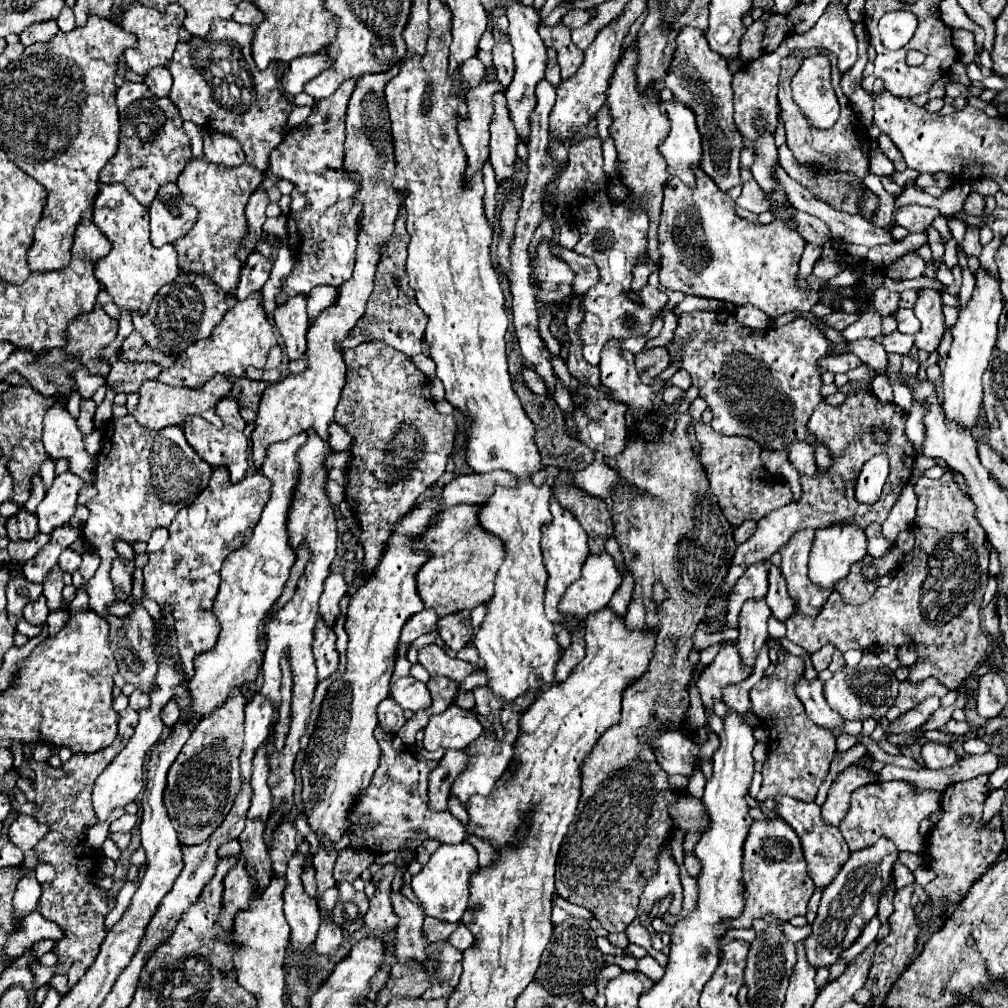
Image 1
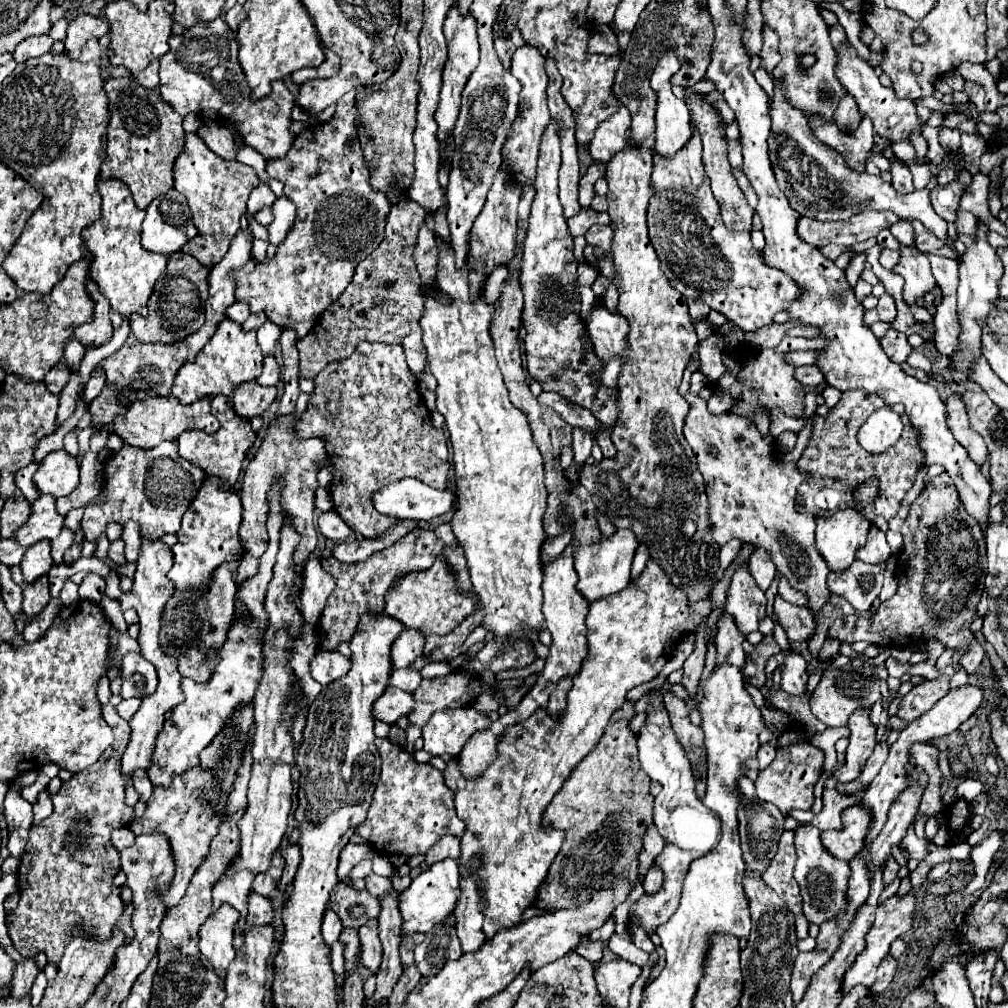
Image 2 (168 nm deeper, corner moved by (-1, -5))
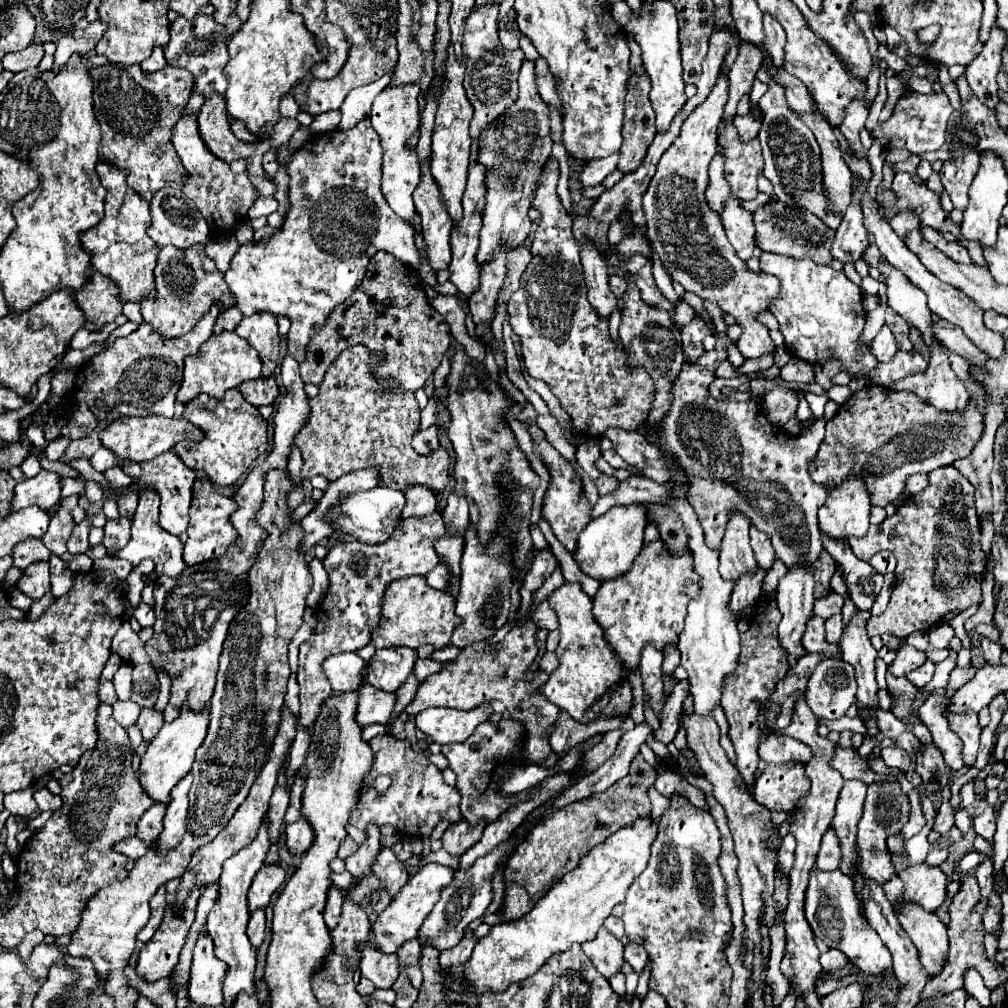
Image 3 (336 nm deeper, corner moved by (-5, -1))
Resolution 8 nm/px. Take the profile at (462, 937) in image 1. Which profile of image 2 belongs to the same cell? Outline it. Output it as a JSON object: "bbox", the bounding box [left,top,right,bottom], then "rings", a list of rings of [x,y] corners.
{"bbox":[455,867,485,951],"rings":[[[465,867],[461,871],[461,899],[455,909],[455,931],[459,935],[463,951],[477,951],[485,943],[483,935],[483,901],[479,899],[475,881],[467,873]]]}

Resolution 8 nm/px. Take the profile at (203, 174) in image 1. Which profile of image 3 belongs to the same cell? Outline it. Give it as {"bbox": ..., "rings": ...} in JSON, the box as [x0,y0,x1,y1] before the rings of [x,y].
{"bbox":[171,113,257,235],"rings":[[[193,113],[183,115],[173,131],[171,137],[177,155],[181,157],[185,169],[189,171],[189,181],[183,187],[183,193],[195,201],[197,209],[203,213],[205,221],[211,225],[213,235],[231,235],[235,231],[235,227],[247,217],[247,209],[251,207],[251,203],[257,199],[257,191],[253,189],[249,175],[241,173],[241,175],[233,175],[229,165],[225,161],[215,159],[215,155],[205,147],[203,139],[199,137],[199,129],[197,129],[197,117]]]}

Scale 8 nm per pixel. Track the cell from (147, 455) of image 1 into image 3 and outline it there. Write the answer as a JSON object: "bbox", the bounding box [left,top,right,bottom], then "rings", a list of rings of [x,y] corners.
{"bbox":[123,451,195,535],"rings":[[[167,451],[167,453],[159,455],[159,457],[155,457],[153,461],[145,461],[145,463],[131,463],[131,461],[127,461],[127,463],[123,463],[123,471],[127,475],[137,477],[137,483],[141,487],[149,487],[149,489],[159,493],[159,497],[161,497],[161,515],[159,515],[161,529],[165,529],[171,535],[185,533],[187,523],[189,523],[191,485],[195,481],[193,469],[183,465],[183,461],[173,451]]]}

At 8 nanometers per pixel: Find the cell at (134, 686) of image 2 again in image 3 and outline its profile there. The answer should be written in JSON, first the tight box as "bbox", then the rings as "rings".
{"bbox":[131,665,159,707],"rings":[[[133,665],[131,701],[139,707],[153,707],[159,697],[159,679],[151,665]]]}

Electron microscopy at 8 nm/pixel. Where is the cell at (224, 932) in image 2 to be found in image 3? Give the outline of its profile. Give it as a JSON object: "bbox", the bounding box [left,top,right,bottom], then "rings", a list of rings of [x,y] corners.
{"bbox":[189,935,227,1007],"rings":[[[201,935],[193,949],[193,963],[189,973],[189,999],[199,1007],[213,1007],[223,1003],[223,977],[227,965],[213,953],[213,941],[209,935]]]}

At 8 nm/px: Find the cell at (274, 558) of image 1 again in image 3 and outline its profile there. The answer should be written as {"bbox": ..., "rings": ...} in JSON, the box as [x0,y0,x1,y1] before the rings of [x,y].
{"bbox":[139,705,209,805],"rings":[[[185,705],[181,709],[181,715],[173,723],[163,725],[163,729],[155,735],[155,741],[149,743],[149,749],[141,757],[141,765],[139,765],[139,785],[151,797],[153,803],[167,805],[171,801],[171,789],[191,771],[191,765],[195,761],[195,751],[207,735],[207,725],[209,725],[207,711],[195,715]]]}

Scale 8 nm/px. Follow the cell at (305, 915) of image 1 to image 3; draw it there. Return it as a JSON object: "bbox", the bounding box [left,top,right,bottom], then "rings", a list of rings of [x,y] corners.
{"bbox":[287,817,311,853],"rings":[[[303,817],[287,823],[287,847],[291,853],[305,853],[311,847],[311,825]]]}

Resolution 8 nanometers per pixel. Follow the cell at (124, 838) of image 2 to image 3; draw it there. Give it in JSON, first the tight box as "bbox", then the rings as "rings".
{"bbox":[117,837,147,859],"rings":[[[131,837],[131,839],[125,839],[123,843],[119,843],[117,845],[117,851],[121,851],[125,857],[129,857],[129,859],[139,859],[141,855],[145,855],[145,851],[147,851],[147,843],[143,843],[141,839],[137,839],[137,837]]]}

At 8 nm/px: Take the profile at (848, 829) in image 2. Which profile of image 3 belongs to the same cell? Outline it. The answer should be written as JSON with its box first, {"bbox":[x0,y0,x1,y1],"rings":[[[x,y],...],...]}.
{"bbox":[817,829,841,871],"rings":[[[829,829],[825,835],[823,835],[823,841],[821,841],[821,849],[819,849],[819,855],[817,855],[817,869],[821,871],[835,871],[839,867],[839,861],[841,861],[841,847],[839,847],[839,839],[835,837],[833,829]]]}

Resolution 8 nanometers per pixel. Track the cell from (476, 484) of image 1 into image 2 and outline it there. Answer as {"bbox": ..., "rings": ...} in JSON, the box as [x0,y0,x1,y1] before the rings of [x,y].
{"bbox":[373,477,455,521],"rings":[[[409,477],[383,487],[373,495],[373,503],[379,513],[415,521],[429,521],[447,511],[455,511],[451,509],[451,501],[455,501],[455,491],[431,489],[429,485]]]}

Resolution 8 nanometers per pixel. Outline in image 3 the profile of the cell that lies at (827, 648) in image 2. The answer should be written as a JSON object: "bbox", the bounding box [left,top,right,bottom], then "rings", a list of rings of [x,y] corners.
{"bbox":[825,615,843,643],"rings":[[[833,615],[825,621],[825,627],[827,627],[827,641],[829,643],[837,643],[841,633],[843,633],[843,619],[841,615]]]}

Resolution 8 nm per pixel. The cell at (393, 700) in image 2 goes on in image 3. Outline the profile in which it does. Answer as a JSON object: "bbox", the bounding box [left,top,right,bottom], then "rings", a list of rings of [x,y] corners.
{"bbox":[355,683,395,727],"rings":[[[365,683],[359,689],[355,721],[361,727],[375,725],[375,723],[387,723],[387,719],[393,713],[393,707],[395,707],[395,693],[385,693]]]}

